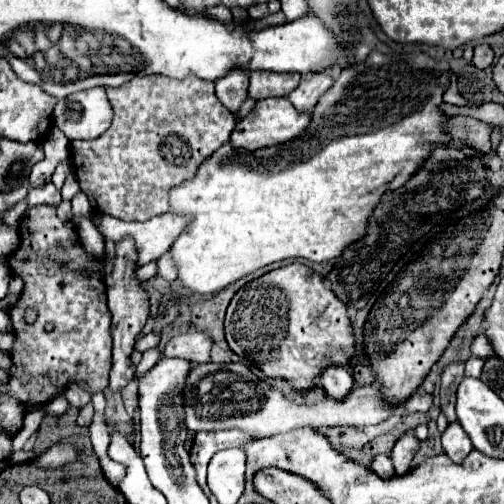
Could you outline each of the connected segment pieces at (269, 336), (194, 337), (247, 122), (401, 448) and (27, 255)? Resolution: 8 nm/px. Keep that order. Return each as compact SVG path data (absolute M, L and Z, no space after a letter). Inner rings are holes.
M294 262L284 268L276 268L246 286L242 286L226 312L226 342L234 354L248 360L262 370L268 378L282 378L294 392L308 392L316 388L316 378L328 366L352 366L356 360L354 328L348 318L348 306L332 294L324 284L324 278L310 270L306 264Z
M186 332L170 338L164 346L166 356L186 358L190 362L208 362L212 350L212 338L208 332Z
M288 98L258 100L256 106L252 108L252 112L238 120L238 124L230 136L230 144L234 148L244 148L244 150L256 150L256 148L272 146L272 144L282 144L282 142L296 138L296 134L300 136L308 128L308 122L310 122L310 118L306 114L296 112Z
M408 430L408 432L396 442L396 446L392 448L390 458L392 458L394 470L396 470L398 476L402 476L402 474L406 474L406 472L410 470L410 462L412 462L412 458L414 458L418 446L420 446L420 442L416 440L416 436L414 436L412 430Z
M34 206L24 214L20 220L20 242L18 248L6 258L10 266L12 276L24 278L24 290L20 294L20 300L16 306L10 310L12 312L12 322L16 326L14 334L14 348L12 348L12 370L8 374L8 382L4 388L12 398L20 400L24 406L24 412L30 412L34 408L40 408L48 404L54 396L62 394L68 384L76 382L80 388L84 388L90 394L104 392L108 388L108 374L110 374L110 364L112 364L112 334L110 334L110 324L112 324L112 314L106 304L106 286L104 286L104 262L106 254L92 256L84 250L76 224L72 220L62 222L56 216L56 206ZM26 308L38 308L38 320L34 324L26 324L22 320Z

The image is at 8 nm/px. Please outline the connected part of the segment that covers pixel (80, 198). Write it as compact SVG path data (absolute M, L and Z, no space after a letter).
M78 192L78 194L72 198L72 212L74 212L74 216L78 216L78 214L82 214L82 216L92 216L92 206L90 206L88 198L86 198L82 192Z

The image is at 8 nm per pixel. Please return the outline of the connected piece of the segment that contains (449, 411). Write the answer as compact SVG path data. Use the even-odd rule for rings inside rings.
M456 362L450 364L444 372L442 372L442 380L440 380L440 398L442 398L442 412L446 414L448 422L456 422L456 386L462 382L464 378L464 362Z

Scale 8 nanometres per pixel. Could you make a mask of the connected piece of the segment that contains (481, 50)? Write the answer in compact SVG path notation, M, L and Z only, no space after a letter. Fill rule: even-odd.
M488 44L476 46L476 48L474 48L474 60L472 60L472 62L474 62L474 66L480 68L480 70L492 66L492 62L494 62L494 52L492 52L492 48L490 48Z

